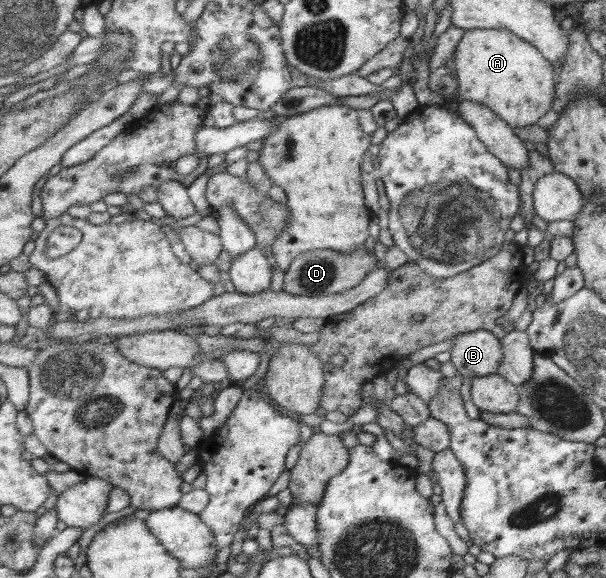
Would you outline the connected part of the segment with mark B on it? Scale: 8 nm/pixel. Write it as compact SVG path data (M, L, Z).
M486 330L461 333L451 338L451 365L462 377L471 379L495 374L502 352L499 339Z

